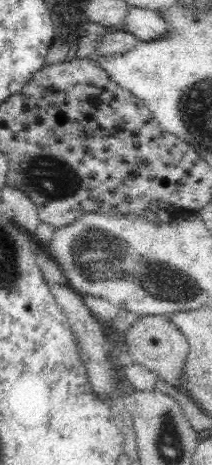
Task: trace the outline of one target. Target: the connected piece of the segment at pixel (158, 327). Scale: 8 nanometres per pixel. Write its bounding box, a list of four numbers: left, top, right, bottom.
[125,316,189,394]

